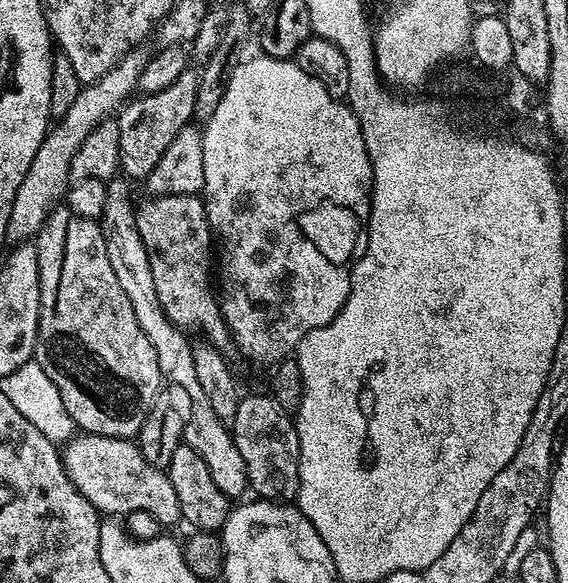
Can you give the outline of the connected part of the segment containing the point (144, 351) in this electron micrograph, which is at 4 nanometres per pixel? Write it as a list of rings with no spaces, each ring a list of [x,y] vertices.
[[[78,216],[78,224],[70,224],[70,240],[66,240],[66,272],[62,272],[62,292],[58,292],[58,312],[54,312],[54,320],[46,320],[46,328],[38,328],[38,333],[42,336],[42,344],[36,342],[33,359],[37,360],[39,366],[44,370],[44,374],[48,374],[48,378],[52,378],[56,390],[60,390],[64,410],[68,410],[68,414],[74,419],[75,425],[83,433],[91,436],[137,437],[139,430],[142,429],[143,422],[146,421],[147,414],[154,406],[154,400],[163,387],[164,381],[160,370],[160,362],[156,362],[156,350],[152,350],[152,342],[148,342],[144,330],[140,330],[140,322],[136,322],[136,313],[132,311],[132,302],[128,302],[128,294],[124,294],[120,282],[116,282],[112,262],[108,262],[108,250],[99,221]]]

